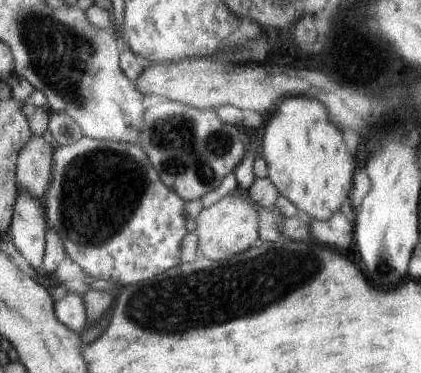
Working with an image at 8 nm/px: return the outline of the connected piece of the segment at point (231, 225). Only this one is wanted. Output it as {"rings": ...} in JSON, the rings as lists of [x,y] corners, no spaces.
{"rings":[[[234,191],[210,207],[203,208],[195,219],[198,226],[195,230],[198,236],[198,252],[214,262],[240,254],[252,248],[260,240],[256,208],[248,204],[244,198],[236,196]]]}

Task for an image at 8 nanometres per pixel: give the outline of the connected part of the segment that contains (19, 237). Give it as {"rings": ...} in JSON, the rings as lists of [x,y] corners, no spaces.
{"rings":[[[16,186],[10,234],[16,250],[26,258],[26,262],[37,273],[43,272],[46,230],[47,224],[41,200],[34,200]]]}

